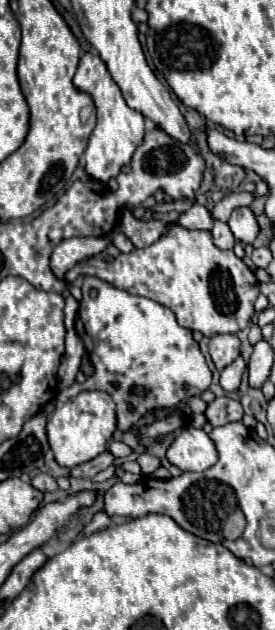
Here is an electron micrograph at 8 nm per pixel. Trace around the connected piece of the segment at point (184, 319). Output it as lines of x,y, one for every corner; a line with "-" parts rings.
169,225
169,233
161,237
157,243
145,249
135,249
131,253
119,253
113,261
105,261
99,257
87,259
81,263
83,275
95,275
107,283
111,283
117,289
123,289
131,295
149,297
165,307
169,307
177,323
181,327
187,327
191,331
203,333
203,337
215,337
219,333
239,333
249,327
251,317
255,315
255,299
259,297
259,281
255,273
233,253
233,251
221,251
213,245
209,231
187,231
177,225

